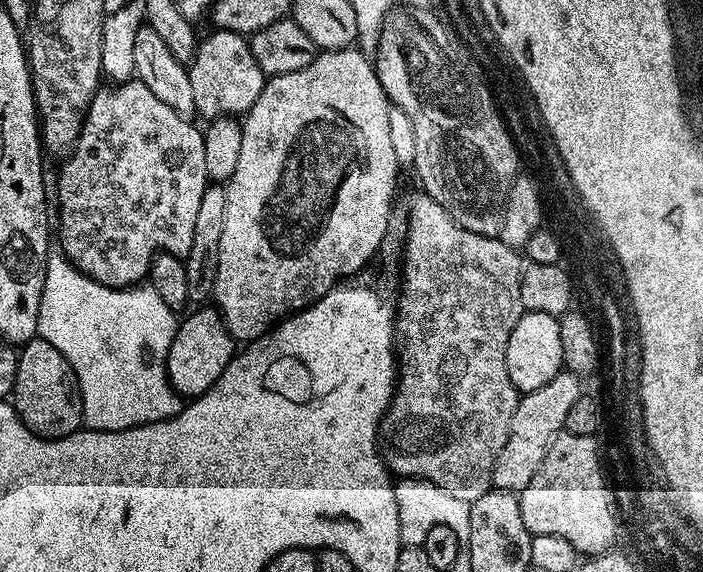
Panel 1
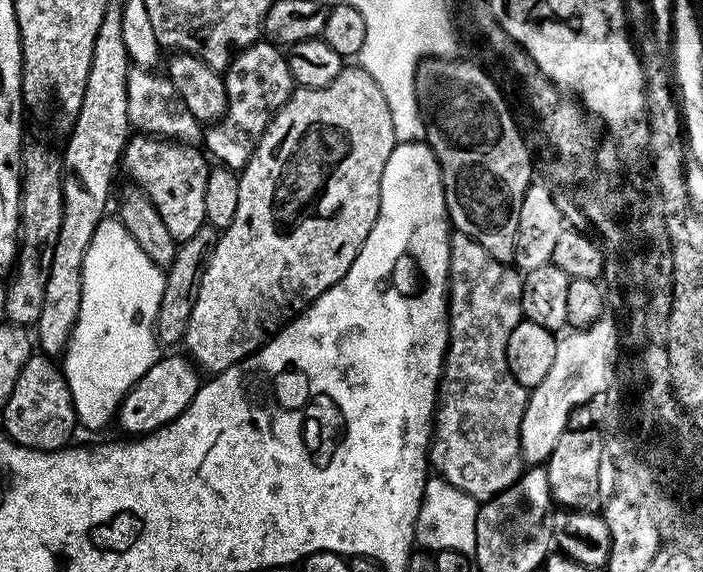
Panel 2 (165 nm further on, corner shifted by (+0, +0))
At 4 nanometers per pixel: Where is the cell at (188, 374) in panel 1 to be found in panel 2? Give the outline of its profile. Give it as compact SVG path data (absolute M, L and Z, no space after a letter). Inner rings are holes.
M161 355L121 400L114 417L115 423L120 423L120 428L124 431L121 433L132 438L145 436L147 432L158 430L162 425L178 418L178 414L182 414L182 410L190 406L194 394L200 389L202 376L199 374L201 375L197 365L187 355Z

